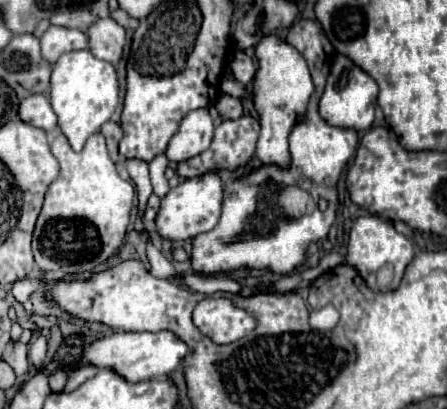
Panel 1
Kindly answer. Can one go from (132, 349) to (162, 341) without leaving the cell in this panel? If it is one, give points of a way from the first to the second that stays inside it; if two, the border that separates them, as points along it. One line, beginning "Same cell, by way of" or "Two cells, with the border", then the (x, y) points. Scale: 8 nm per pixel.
Same cell, by way of (154, 350)

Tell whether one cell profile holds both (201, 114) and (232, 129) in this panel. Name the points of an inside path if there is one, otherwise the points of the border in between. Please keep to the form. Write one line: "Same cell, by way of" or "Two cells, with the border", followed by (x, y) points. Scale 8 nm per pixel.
Two cells, with the border (175, 166), (178, 166), (185, 160), (198, 156), (201, 152), (205, 152), (205, 150), (211, 147), (216, 124)

